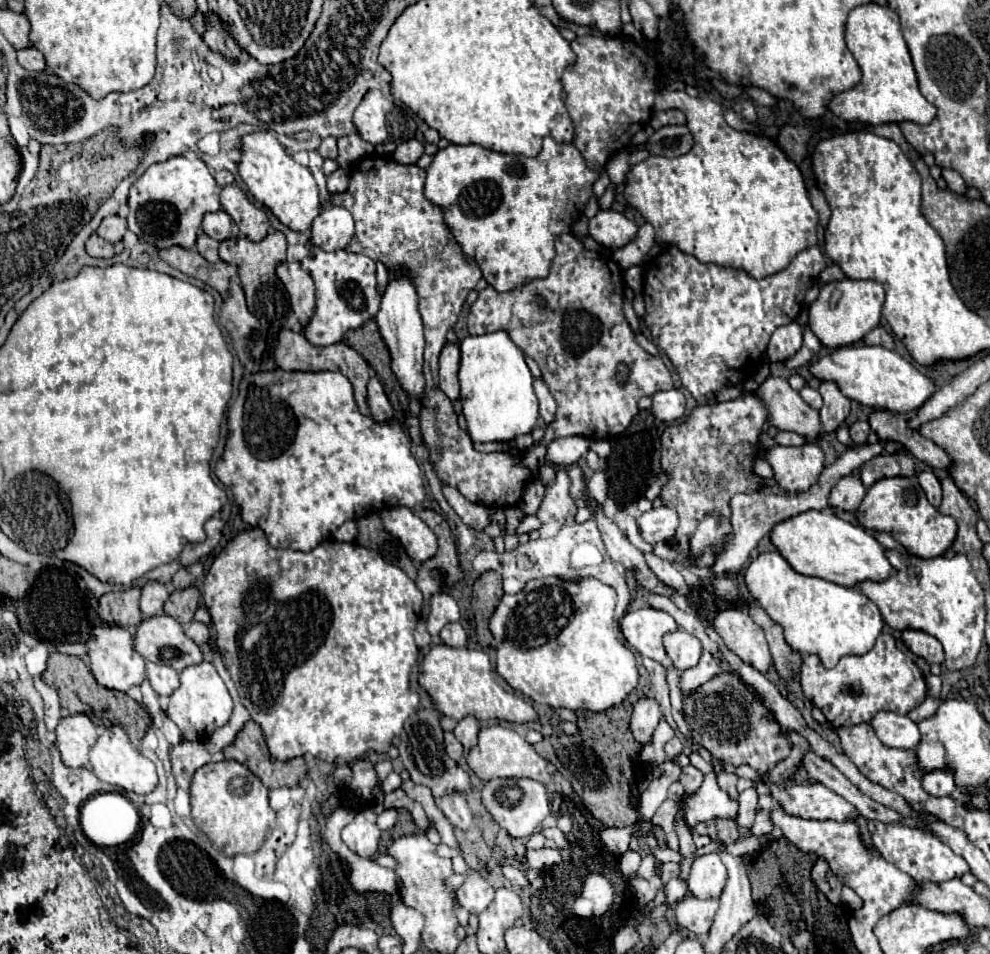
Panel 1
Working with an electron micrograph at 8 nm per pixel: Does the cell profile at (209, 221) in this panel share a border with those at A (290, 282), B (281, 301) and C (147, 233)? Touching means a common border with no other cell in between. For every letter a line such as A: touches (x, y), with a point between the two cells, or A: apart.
A: apart
B: touches (226, 239)
C: touches (203, 216)

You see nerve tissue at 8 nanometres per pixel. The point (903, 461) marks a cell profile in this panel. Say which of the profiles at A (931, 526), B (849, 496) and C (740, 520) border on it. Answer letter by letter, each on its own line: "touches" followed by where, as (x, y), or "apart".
A: touches (890, 477)
B: touches (861, 480)
C: touches (867, 461)

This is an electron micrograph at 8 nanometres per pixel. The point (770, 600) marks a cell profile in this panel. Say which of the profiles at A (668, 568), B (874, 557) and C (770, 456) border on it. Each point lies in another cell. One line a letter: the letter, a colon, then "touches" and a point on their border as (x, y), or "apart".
A: apart
B: touches (810, 575)
C: apart

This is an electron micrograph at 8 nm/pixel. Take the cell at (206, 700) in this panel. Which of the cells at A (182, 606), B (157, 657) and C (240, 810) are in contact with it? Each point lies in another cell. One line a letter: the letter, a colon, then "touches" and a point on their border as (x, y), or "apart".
A: apart
B: touches (191, 664)
C: apart

